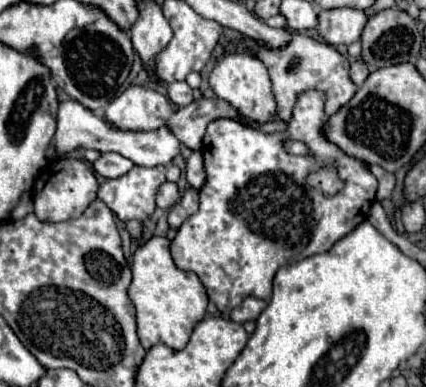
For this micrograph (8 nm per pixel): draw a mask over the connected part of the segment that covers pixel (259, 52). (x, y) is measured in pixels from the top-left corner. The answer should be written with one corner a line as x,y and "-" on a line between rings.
291,33
291,41
283,47
271,49
267,45
255,45
255,47
249,47
249,51
255,57
269,57
269,75
271,75
275,99
279,105
277,119
289,121
299,95
309,89
317,89
325,95
325,115
333,115
335,111
339,111
357,91
357,85
353,85
349,77
349,59
341,55
333,45
315,41
309,35

